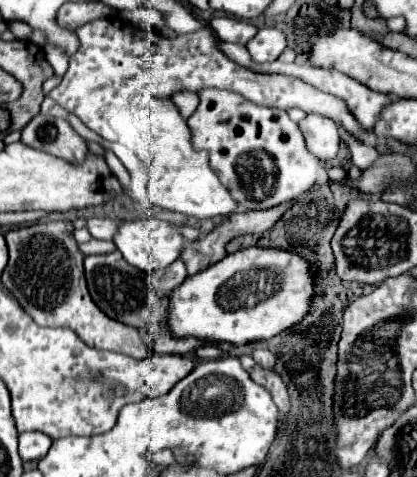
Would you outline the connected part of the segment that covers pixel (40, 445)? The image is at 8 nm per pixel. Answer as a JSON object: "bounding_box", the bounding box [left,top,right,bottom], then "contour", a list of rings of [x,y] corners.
{"bounding_box":[20,431,52,461],"contour":[[[26,431],[26,433],[20,433],[20,457],[22,461],[34,461],[34,459],[42,459],[48,449],[52,445],[52,439],[48,435],[42,435],[38,431]]]}

